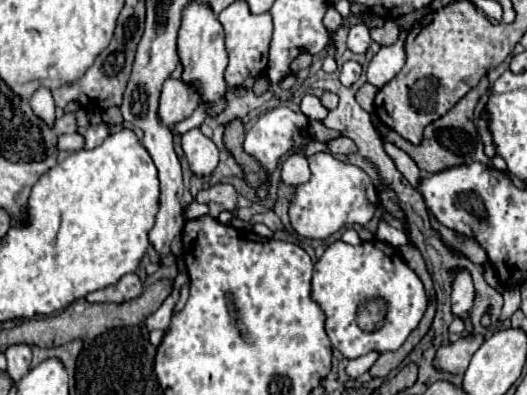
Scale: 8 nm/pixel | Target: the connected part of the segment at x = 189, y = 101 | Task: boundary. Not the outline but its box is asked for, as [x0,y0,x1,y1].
[158,79,200,127]

